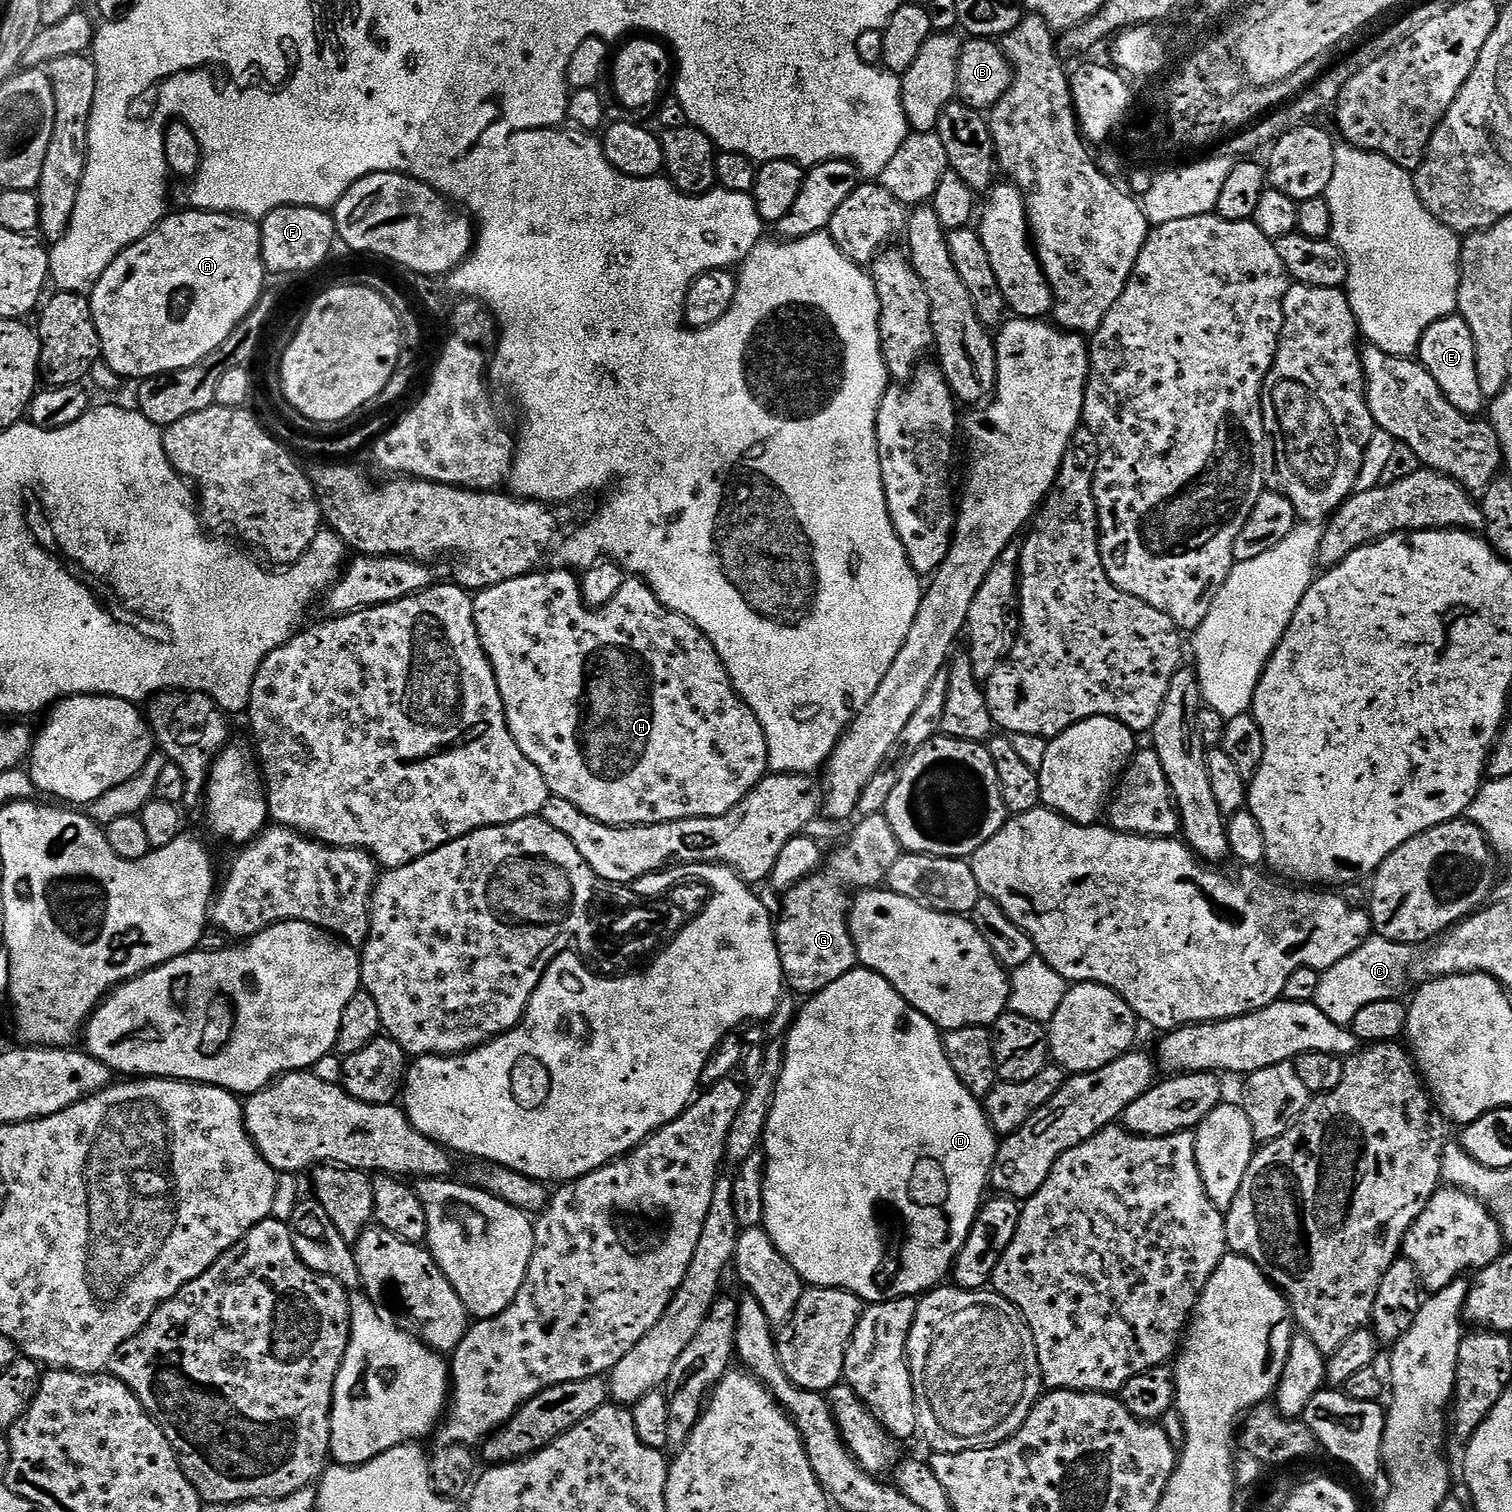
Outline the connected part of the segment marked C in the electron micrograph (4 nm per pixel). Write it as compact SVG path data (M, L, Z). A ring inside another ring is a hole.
M1375 934L1368 937L1354 954L1346 954L1342 962L1325 968L1320 973L1318 992L1315 1003L1330 1018L1330 1022L1350 1026L1354 1022L1354 1014L1362 1010L1362 1006L1370 1006L1370 1002L1382 1002L1403 997L1404 987L1408 984L1408 971L1416 960L1417 949L1410 944L1390 942Z

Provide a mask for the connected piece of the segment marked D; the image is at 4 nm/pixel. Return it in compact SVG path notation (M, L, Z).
M858 966L850 974L842 974L842 978L838 978L838 982L830 982L830 986L826 986L826 990L807 997L803 1003L804 1009L797 1014L796 1021L793 1022L792 1029L788 1032L788 1041L783 1041L782 1044L784 1069L780 1075L780 1080L776 1083L774 1102L764 1131L764 1143L762 1145L764 1154L764 1222L762 1228L767 1232L778 1251L784 1255L786 1262L797 1271L805 1285L818 1288L845 1288L847 1292L853 1292L856 1297L868 1304L881 1304L887 1300L916 1298L921 1294L927 1294L943 1281L940 1280L943 1276L947 1277L951 1273L952 1266L956 1263L956 1256L962 1250L962 1246L974 1226L976 1215L980 1213L980 1206L986 1199L984 1191L989 1191L992 1166L996 1163L997 1134L986 1118L983 1103L977 1097L972 1096L970 1090L966 1090L966 1086L962 1086L962 1082L958 1082L958 1074L954 1074L954 1066L950 1066L950 1058L946 1058L941 1029L932 1024L930 1018L926 1018L918 1010L914 1010L914 1006L906 1003L902 994L898 994L898 990L894 990L894 986L890 986L890 982L886 982L886 978L882 978L882 974Z

